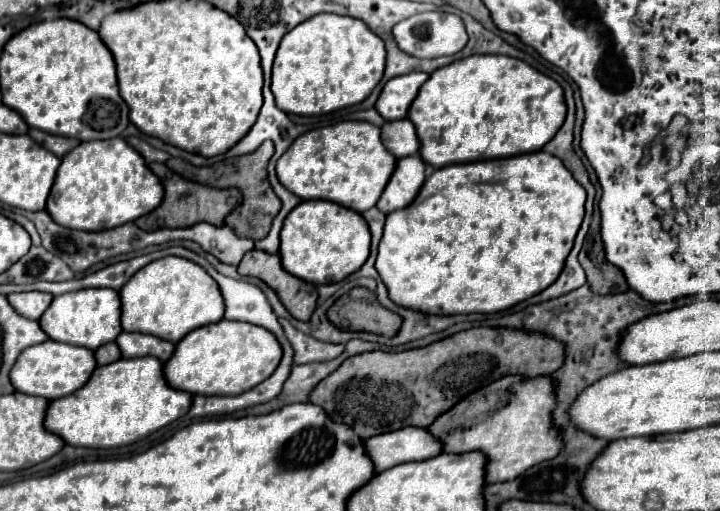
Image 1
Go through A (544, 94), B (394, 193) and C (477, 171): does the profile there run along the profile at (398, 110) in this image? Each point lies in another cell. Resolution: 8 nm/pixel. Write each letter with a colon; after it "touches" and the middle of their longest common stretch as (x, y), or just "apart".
A: touches (416, 95)
B: apart
C: apart

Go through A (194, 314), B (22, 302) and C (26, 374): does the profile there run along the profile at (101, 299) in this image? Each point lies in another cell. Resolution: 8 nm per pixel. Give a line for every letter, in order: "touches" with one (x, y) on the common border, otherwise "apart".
A: touches (121, 310)
B: touches (47, 308)
C: touches (72, 344)

